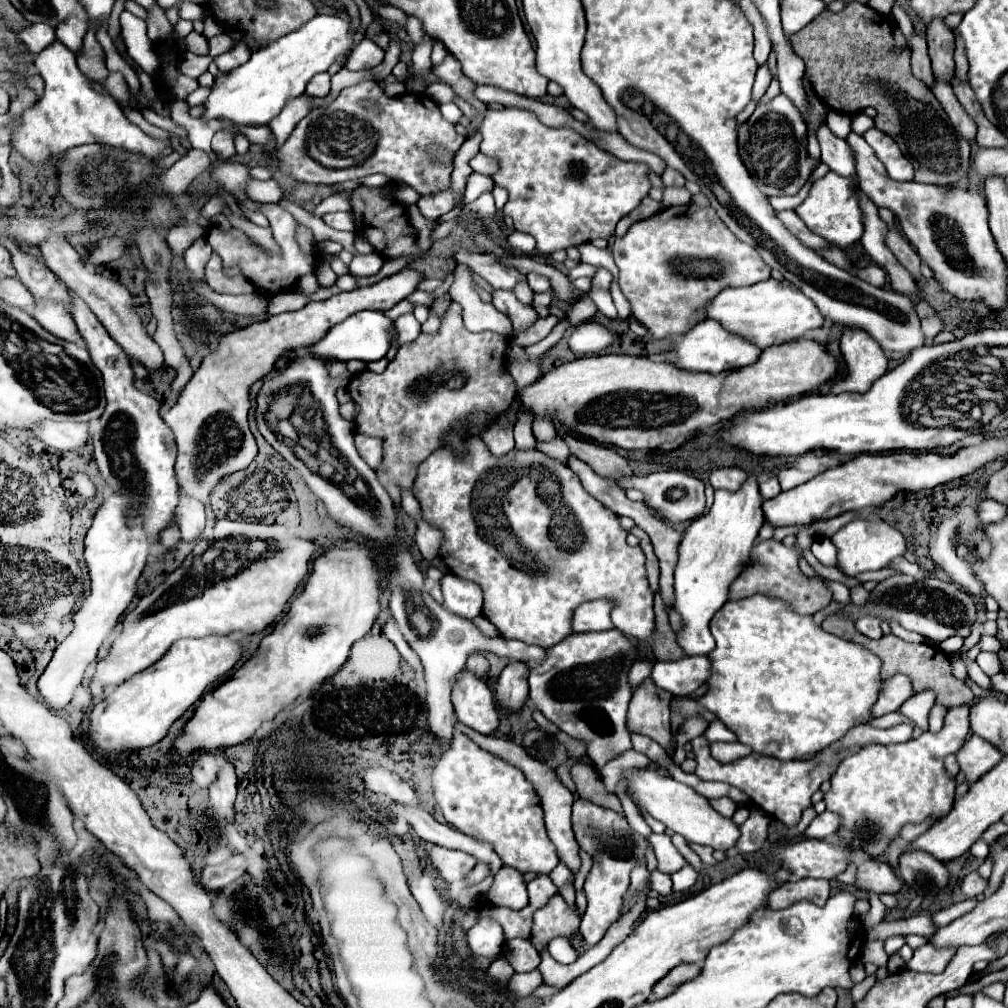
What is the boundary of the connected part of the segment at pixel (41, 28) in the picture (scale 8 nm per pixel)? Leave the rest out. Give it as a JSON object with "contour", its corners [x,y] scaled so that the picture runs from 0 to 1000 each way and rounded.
{"contour":[[[32,24],[20,32],[20,40],[30,50],[30,54],[38,54],[46,46],[50,46],[56,40],[56,36],[50,24]]]}

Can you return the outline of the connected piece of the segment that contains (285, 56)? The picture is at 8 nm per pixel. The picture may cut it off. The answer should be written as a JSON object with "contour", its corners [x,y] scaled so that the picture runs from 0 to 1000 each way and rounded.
{"contour":[[[312,16],[300,28],[268,42],[262,50],[250,52],[248,60],[226,73],[220,73],[212,79],[208,95],[202,99],[202,111],[198,119],[208,121],[212,117],[222,117],[238,125],[248,123],[266,123],[274,117],[280,107],[294,95],[302,93],[304,81],[315,73],[323,71],[335,56],[341,56],[349,44],[345,34],[347,22],[337,16]]]}

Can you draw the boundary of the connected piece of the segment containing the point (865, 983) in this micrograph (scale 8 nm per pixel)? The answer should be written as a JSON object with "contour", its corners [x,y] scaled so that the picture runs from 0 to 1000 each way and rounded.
{"contour":[[[865,966],[865,968],[859,968],[853,976],[849,976],[847,980],[845,980],[845,992],[847,994],[851,994],[851,992],[855,992],[857,990],[857,986],[867,978],[867,974],[869,974],[869,966]]]}

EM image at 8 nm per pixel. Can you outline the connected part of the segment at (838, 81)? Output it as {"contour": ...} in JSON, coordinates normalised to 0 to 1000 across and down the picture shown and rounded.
{"contour":[[[843,2],[835,12],[815,12],[808,22],[788,34],[786,48],[798,60],[808,91],[819,107],[849,113],[859,105],[869,107],[871,129],[883,133],[895,153],[907,163],[911,181],[948,185],[962,171],[962,143],[946,129],[933,101],[903,69],[903,50],[887,50],[881,16]]]}

